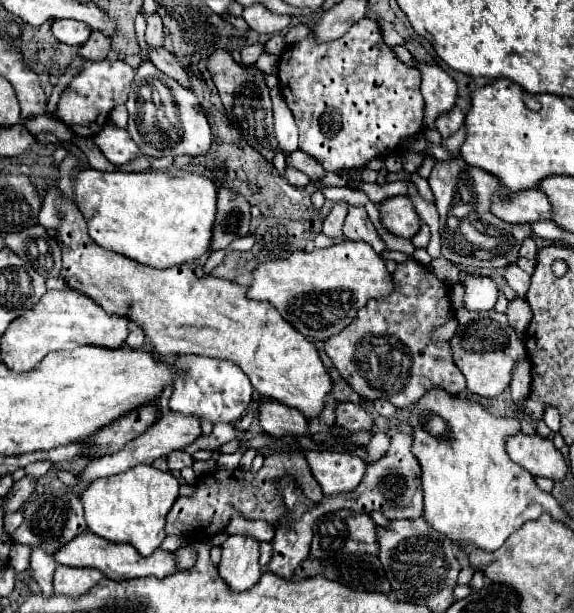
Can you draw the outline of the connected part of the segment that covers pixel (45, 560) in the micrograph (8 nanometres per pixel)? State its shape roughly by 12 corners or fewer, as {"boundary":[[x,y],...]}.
{"boundary":[[31,548],[31,574],[45,596],[53,594],[57,562],[41,548]]}

